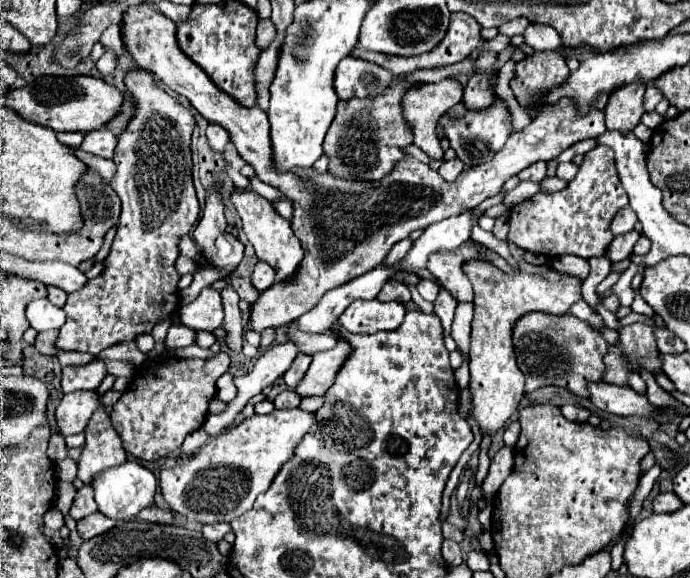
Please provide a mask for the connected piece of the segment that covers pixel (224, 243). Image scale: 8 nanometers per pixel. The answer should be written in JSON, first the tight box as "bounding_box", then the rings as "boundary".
{"bounding_box":[194,192,244,270],"boundary":[[[206,192],[206,208],[204,208],[204,214],[202,214],[198,226],[194,228],[194,242],[196,242],[196,246],[200,248],[202,258],[204,258],[210,266],[214,266],[214,268],[218,268],[218,270],[224,270],[224,268],[228,268],[228,266],[236,268],[236,266],[240,264],[242,256],[244,256],[244,244],[226,230],[224,206],[222,206],[222,202],[220,202],[218,192]]]}

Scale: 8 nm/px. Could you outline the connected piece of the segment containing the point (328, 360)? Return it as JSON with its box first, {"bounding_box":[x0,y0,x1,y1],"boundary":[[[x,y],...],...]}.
{"bounding_box":[296,340,354,396],"boundary":[[[342,340],[342,342],[338,342],[336,348],[332,348],[328,352],[314,354],[312,366],[310,366],[308,374],[304,376],[304,382],[300,382],[300,386],[296,386],[296,392],[300,396],[324,394],[332,386],[336,374],[340,372],[340,368],[344,366],[344,362],[352,354],[352,350],[354,348]]]}

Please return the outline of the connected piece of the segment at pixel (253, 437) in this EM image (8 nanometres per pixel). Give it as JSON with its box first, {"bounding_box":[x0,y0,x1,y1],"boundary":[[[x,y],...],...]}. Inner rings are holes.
{"bounding_box":[160,408,318,524],"boundary":[[[302,408],[274,410],[266,416],[252,416],[224,434],[212,438],[182,466],[160,472],[160,490],[168,506],[190,522],[212,524],[232,522],[254,506],[258,494],[264,494],[280,468],[292,460],[294,448],[318,424],[314,412]]]}

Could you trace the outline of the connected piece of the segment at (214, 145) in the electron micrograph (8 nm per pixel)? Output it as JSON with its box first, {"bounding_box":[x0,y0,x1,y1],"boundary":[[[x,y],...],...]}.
{"bounding_box":[206,124,230,152],"boundary":[[[208,124],[206,138],[208,138],[208,144],[210,144],[210,148],[212,148],[214,152],[224,152],[226,144],[230,142],[228,132],[224,132],[224,128],[220,128],[218,124]]]}

